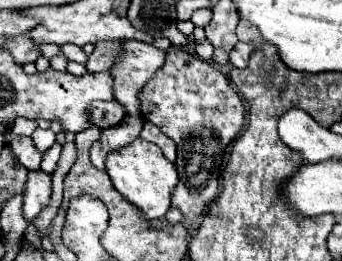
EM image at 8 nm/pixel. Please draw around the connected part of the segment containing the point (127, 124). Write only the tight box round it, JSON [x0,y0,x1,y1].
[89,115,143,169]

